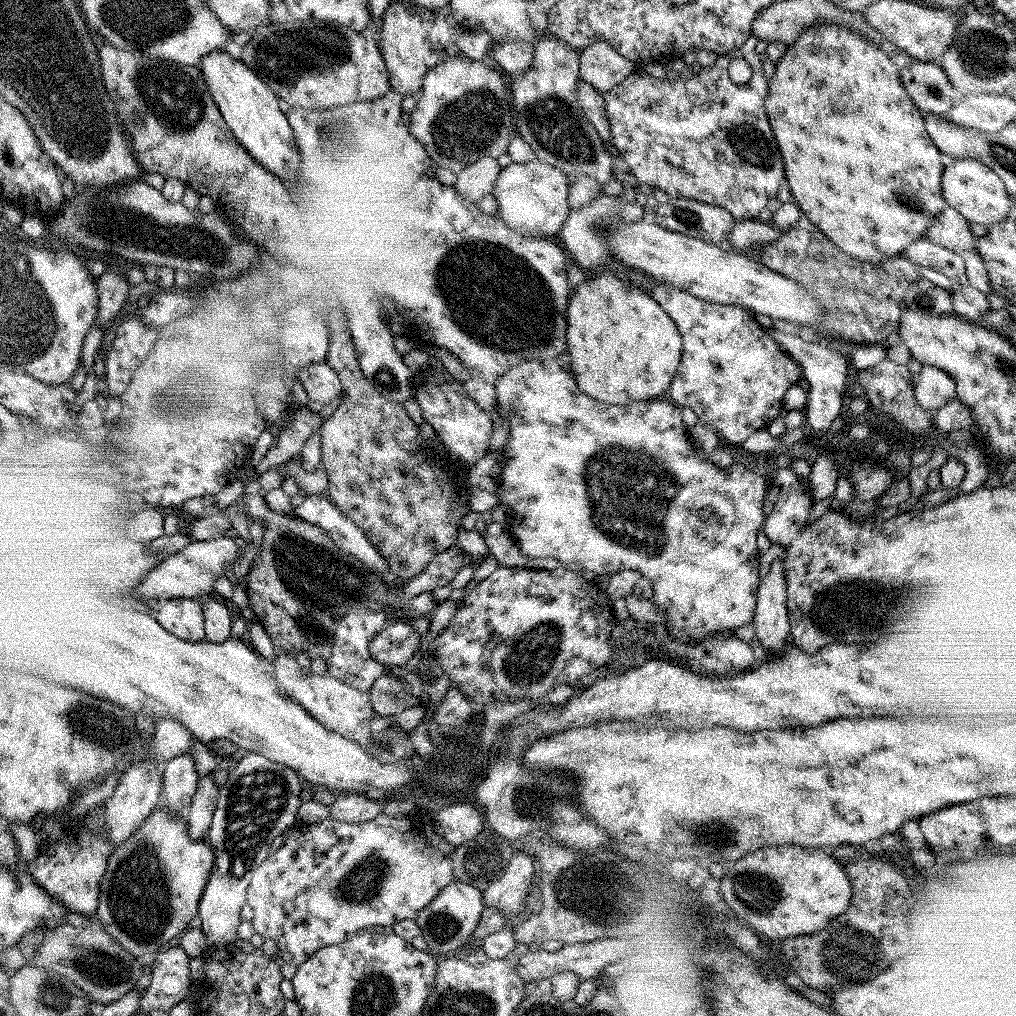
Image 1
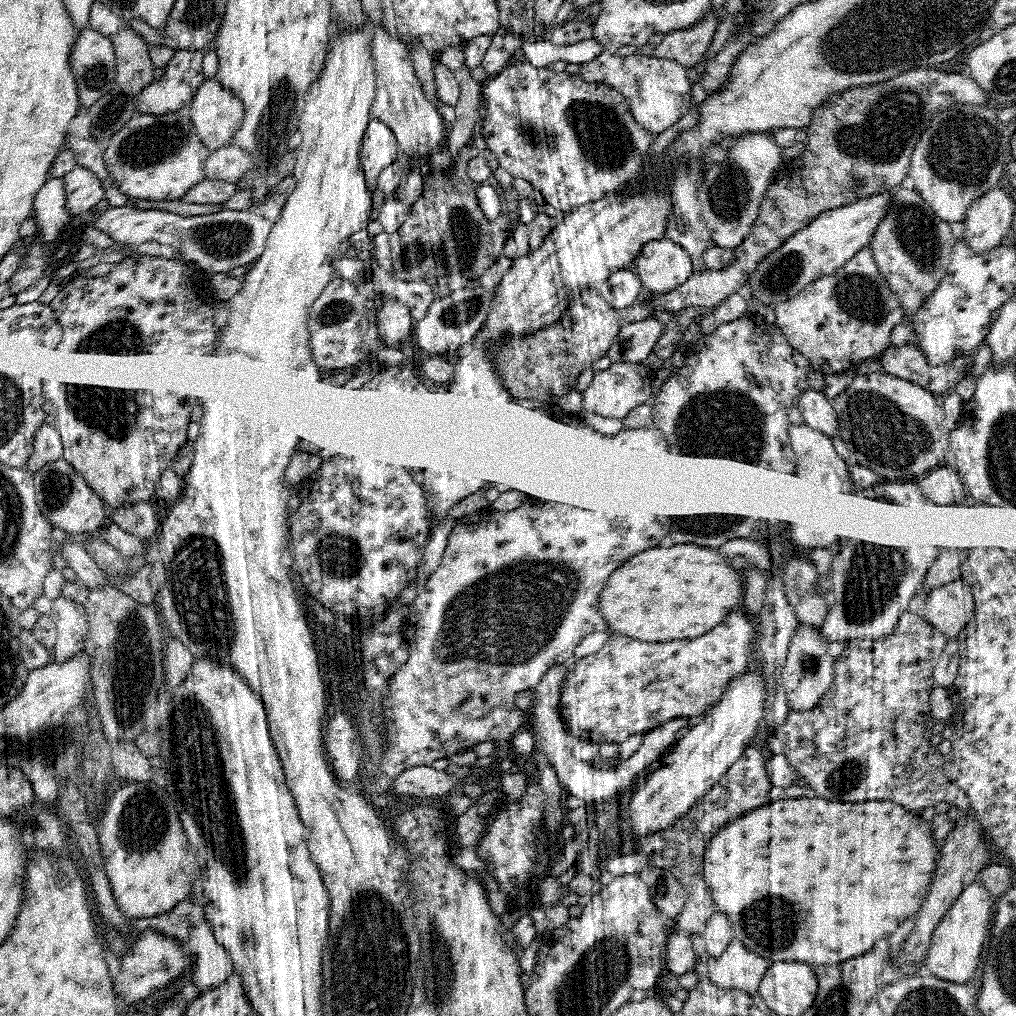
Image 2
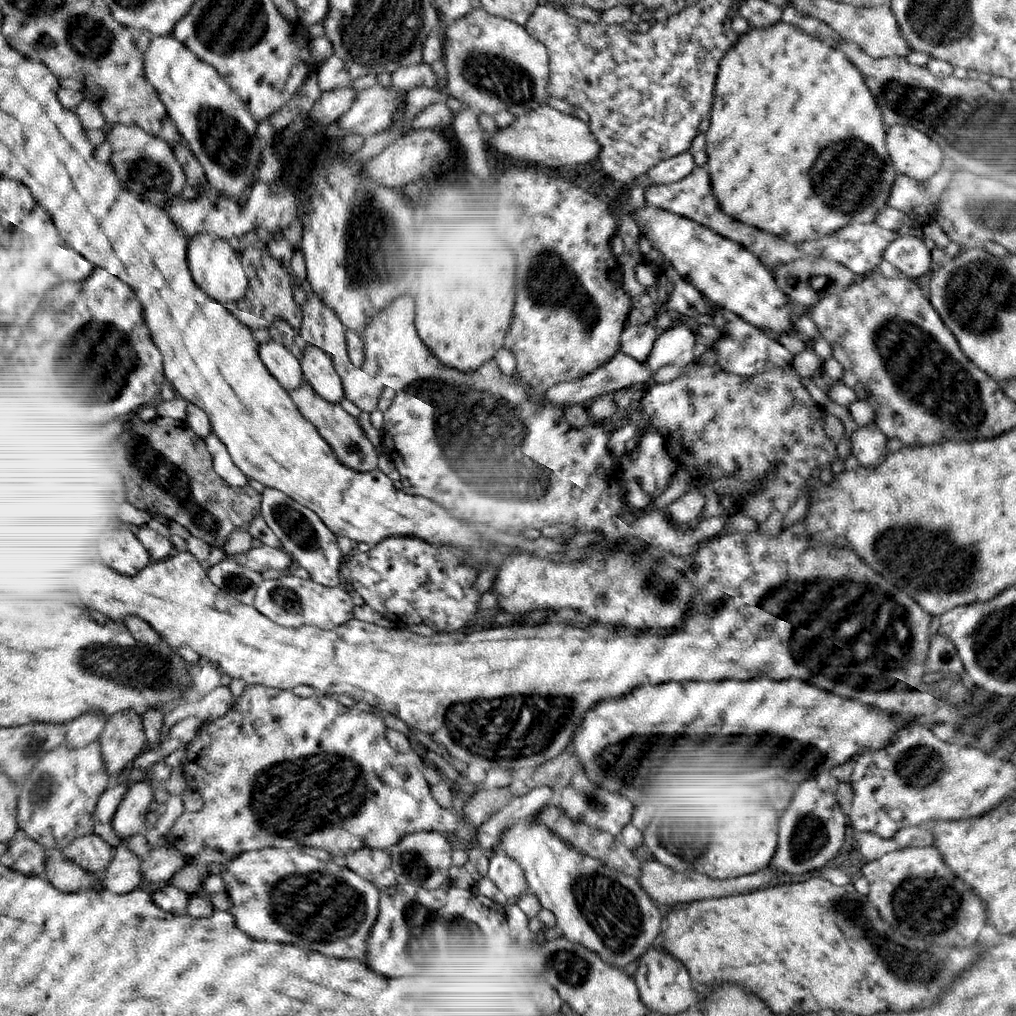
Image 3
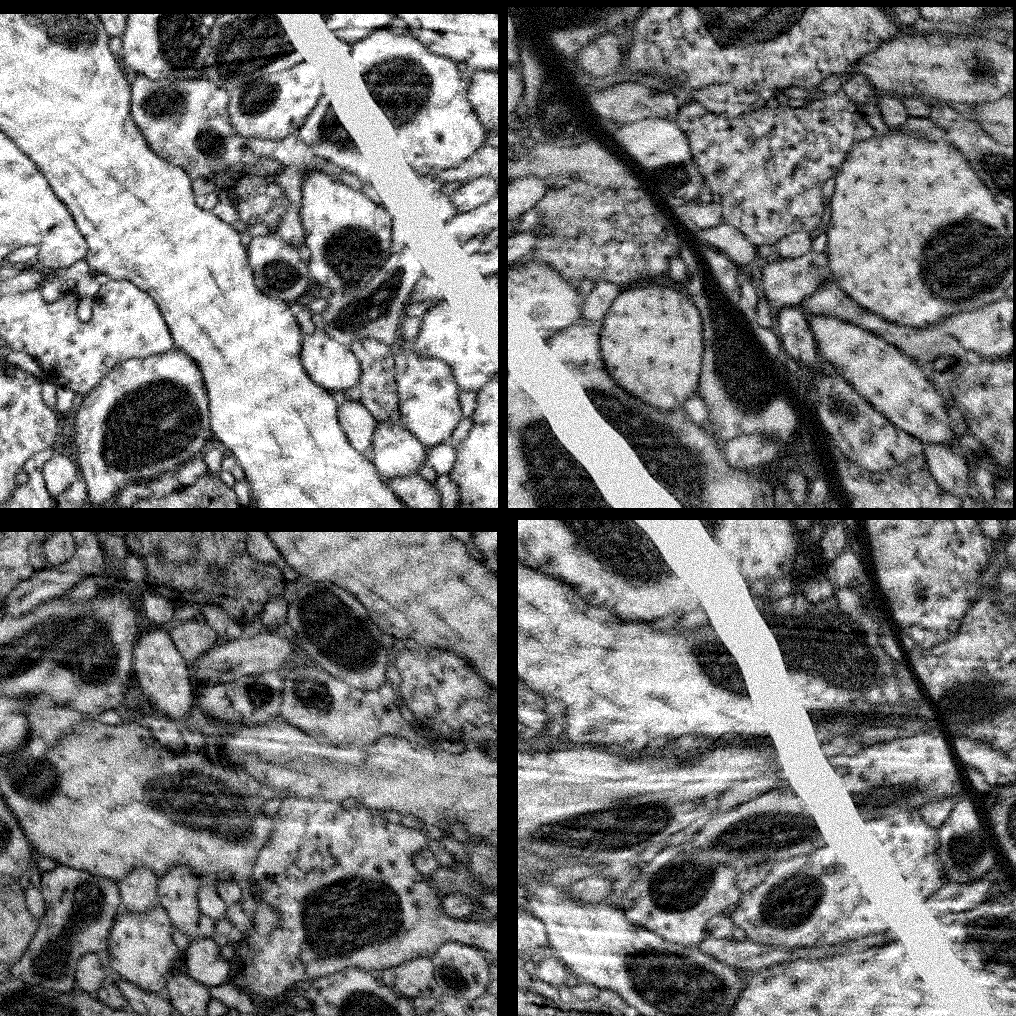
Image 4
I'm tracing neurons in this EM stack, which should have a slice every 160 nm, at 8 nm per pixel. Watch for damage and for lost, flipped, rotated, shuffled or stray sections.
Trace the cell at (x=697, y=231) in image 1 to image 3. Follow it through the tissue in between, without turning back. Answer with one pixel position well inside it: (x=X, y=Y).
(x=553, y=139)

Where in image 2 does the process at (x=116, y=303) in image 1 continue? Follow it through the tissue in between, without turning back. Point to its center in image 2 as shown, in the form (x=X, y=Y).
(x=684, y=49)

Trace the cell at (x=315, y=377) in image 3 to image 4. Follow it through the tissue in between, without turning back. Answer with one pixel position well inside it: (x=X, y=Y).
(x=397, y=455)

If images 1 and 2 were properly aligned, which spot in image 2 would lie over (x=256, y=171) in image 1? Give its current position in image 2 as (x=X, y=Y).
(x=811, y=222)

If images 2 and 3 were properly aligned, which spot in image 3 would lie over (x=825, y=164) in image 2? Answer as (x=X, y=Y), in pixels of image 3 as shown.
(x=87, y=67)

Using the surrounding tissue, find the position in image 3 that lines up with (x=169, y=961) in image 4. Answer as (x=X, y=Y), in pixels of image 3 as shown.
(x=81, y=823)

